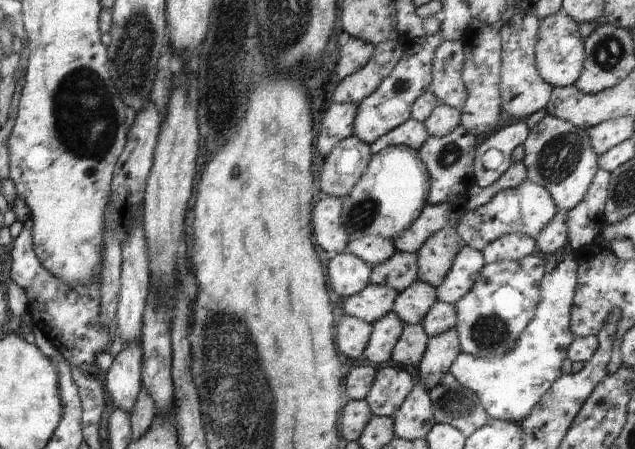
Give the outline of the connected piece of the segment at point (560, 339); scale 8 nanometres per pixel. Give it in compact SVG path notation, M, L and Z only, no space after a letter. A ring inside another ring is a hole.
M575 252L566 253L564 258L560 258L555 270L544 276L539 287L541 300L535 316L509 352L484 359L462 351L450 366L449 374L478 396L480 405L489 418L514 423L524 421L542 396L550 391L552 384L563 376L562 366L564 360L567 360L569 347L575 340L570 322L577 288L577 267Z

